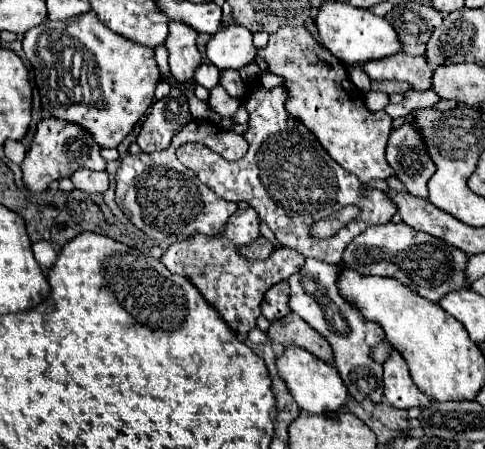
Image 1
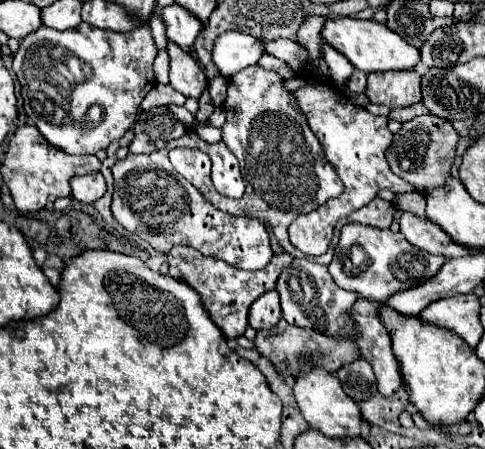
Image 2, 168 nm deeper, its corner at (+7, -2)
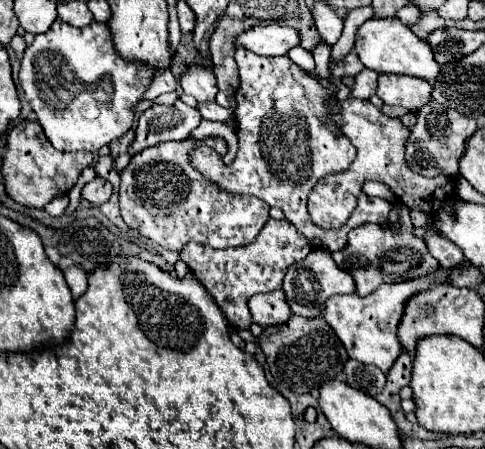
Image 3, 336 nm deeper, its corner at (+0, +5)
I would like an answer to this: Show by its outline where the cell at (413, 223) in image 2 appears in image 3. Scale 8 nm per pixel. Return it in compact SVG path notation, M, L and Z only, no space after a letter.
M428 232L426 236L426 246L430 254L440 262L442 268L456 268L458 264L464 262L464 256L456 244L452 244L448 238Z

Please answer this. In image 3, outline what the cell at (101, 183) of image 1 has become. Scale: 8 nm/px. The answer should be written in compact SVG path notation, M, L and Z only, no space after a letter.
M94 178L92 182L88 182L82 188L82 198L86 202L90 202L92 206L100 206L100 204L108 202L110 194L112 194L112 184L104 178Z

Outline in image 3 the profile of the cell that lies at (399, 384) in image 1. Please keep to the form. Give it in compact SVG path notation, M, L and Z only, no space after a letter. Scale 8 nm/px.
M438 268L436 272L432 272L432 274L424 276L424 278L418 278L418 280L382 284L380 288L376 288L376 292L372 292L372 294L368 294L364 298L358 296L358 294L342 294L342 296L336 294L336 296L330 296L324 302L322 318L336 332L336 336L344 344L344 348L346 348L350 358L354 358L354 360L358 360L362 364L374 364L382 372L388 372L392 368L392 364L396 362L396 358L400 356L400 352L402 352L402 346L400 346L398 336L396 336L396 328L398 328L398 322L402 318L406 300L412 294L430 288L434 282L448 282L446 276L450 272L452 270Z

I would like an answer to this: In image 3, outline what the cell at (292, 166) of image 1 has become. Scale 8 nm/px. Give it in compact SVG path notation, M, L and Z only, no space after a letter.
M236 48L236 64L240 72L240 88L236 92L234 120L238 124L238 154L232 166L224 166L222 158L210 148L196 148L192 164L226 192L250 194L264 200L268 206L280 208L284 216L310 240L328 252L344 248L346 234L360 224L382 224L388 220L390 202L360 194L358 206L340 230L316 228L308 216L306 202L314 184L326 174L342 172L356 158L356 148L330 120L338 108L332 102L334 94L316 78L304 72L288 56L258 56L246 48Z

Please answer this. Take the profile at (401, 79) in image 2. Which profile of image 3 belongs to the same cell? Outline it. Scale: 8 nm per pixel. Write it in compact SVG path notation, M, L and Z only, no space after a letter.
M378 76L376 94L388 106L402 106L416 112L430 102L432 84L412 76Z

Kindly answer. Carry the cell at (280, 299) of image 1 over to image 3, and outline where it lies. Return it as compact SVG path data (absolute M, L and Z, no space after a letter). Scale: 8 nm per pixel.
M284 290L256 294L256 296L252 296L252 300L248 300L248 308L252 312L252 320L256 324L260 324L262 328L286 324L288 318L292 316L292 310L286 302Z

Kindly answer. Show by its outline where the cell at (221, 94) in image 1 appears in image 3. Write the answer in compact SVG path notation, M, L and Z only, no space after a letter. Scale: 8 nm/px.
M190 66L180 80L180 86L186 94L194 96L198 102L214 102L218 88L216 88L216 78L214 72L204 68L204 66Z

